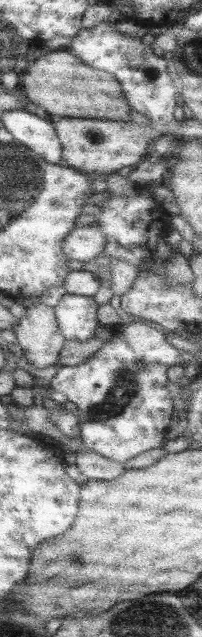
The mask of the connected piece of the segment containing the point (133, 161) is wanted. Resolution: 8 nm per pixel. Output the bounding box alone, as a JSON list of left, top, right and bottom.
[54,118,166,175]

